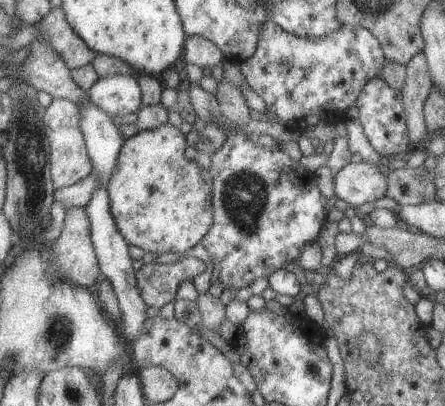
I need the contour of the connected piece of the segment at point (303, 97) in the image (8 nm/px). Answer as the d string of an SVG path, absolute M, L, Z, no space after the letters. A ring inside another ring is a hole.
M272 20L265 22L257 51L246 62L240 62L239 68L247 84L266 102L268 110L276 113L282 123L291 130L305 132L324 125L336 125L345 122L345 112L354 105L366 84L378 78L385 56L381 42L367 28L342 25L339 31L323 37L301 37L288 32Z

